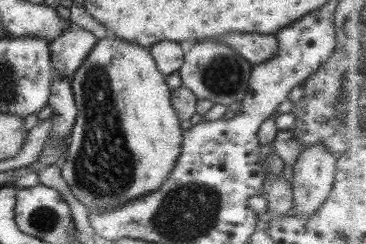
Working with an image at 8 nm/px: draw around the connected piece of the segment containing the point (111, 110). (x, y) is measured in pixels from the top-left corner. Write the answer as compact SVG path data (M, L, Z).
M114 35L93 45L81 66L69 80L76 108L73 126L68 130L67 150L60 162L60 175L73 198L89 210L110 210L157 190L175 166L182 143L180 121L170 103L170 90L148 47Z

